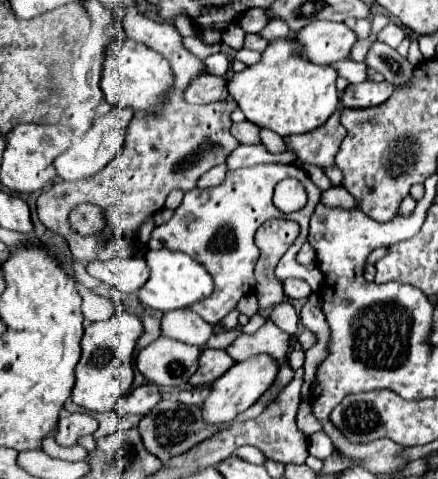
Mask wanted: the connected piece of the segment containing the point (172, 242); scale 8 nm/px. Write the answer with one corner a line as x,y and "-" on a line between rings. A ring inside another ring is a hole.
270,163
270,165
256,165
256,167
228,171
226,181
222,185
212,187
212,189
192,189
192,191
188,191
184,195
182,205
174,211
172,219
152,231
152,237
150,237
148,245
150,245
150,249
182,251
182,253
190,255
192,259
196,259
198,263
202,263
206,267
206,271
212,275
214,285
216,285
214,293
206,301
194,303
190,309
194,309
210,325
216,325
218,321
222,321
236,307
238,299
242,295
246,295
248,291
252,291
254,285
256,285
254,265
258,261
260,251
254,245
254,233
268,219
292,219
302,227
302,231
300,231
298,239
294,241
294,245
280,259
280,263
276,267
276,273
274,273
276,279
284,281
288,277
300,277
300,279
308,281
314,291
320,289
320,285
324,281
320,269
316,265
298,265
296,263
296,253
306,243
310,215
312,215
316,203
320,201
320,195
322,195
322,191
310,181
306,171
298,165
-
286,177
300,179
302,185
308,191
308,207
304,207
296,213
288,213
288,215
282,213
280,209
276,209
274,203
272,203
276,183
280,179
286,179

